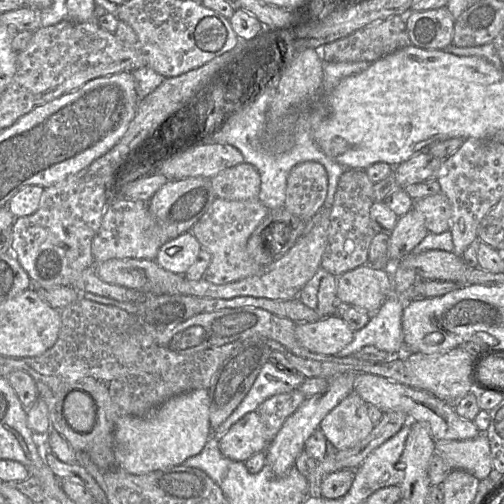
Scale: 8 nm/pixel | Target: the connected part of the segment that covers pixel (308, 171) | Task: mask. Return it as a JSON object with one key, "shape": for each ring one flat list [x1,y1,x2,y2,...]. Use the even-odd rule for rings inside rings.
{"shape":[[303,162,289,172,284,208,309,221,322,207,327,195,328,176,316,162]]}

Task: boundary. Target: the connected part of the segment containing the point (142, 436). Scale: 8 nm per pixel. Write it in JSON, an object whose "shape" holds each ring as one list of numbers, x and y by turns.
{"shape":[[208,389,174,396,144,417,122,416,115,425,115,466,141,475,166,469,199,454,211,437]]}

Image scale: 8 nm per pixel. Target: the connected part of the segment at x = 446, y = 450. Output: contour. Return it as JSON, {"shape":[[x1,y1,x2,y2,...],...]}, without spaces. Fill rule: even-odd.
{"shape":[[486,433,471,440,438,440,435,441,435,449,452,469,468,471,478,480,487,478,492,471]]}

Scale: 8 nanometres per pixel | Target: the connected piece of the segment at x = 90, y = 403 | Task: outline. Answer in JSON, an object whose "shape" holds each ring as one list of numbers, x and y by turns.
{"shape":[[75,390,65,398,64,416,69,425,77,432,90,432,95,424,96,404,86,392]]}

